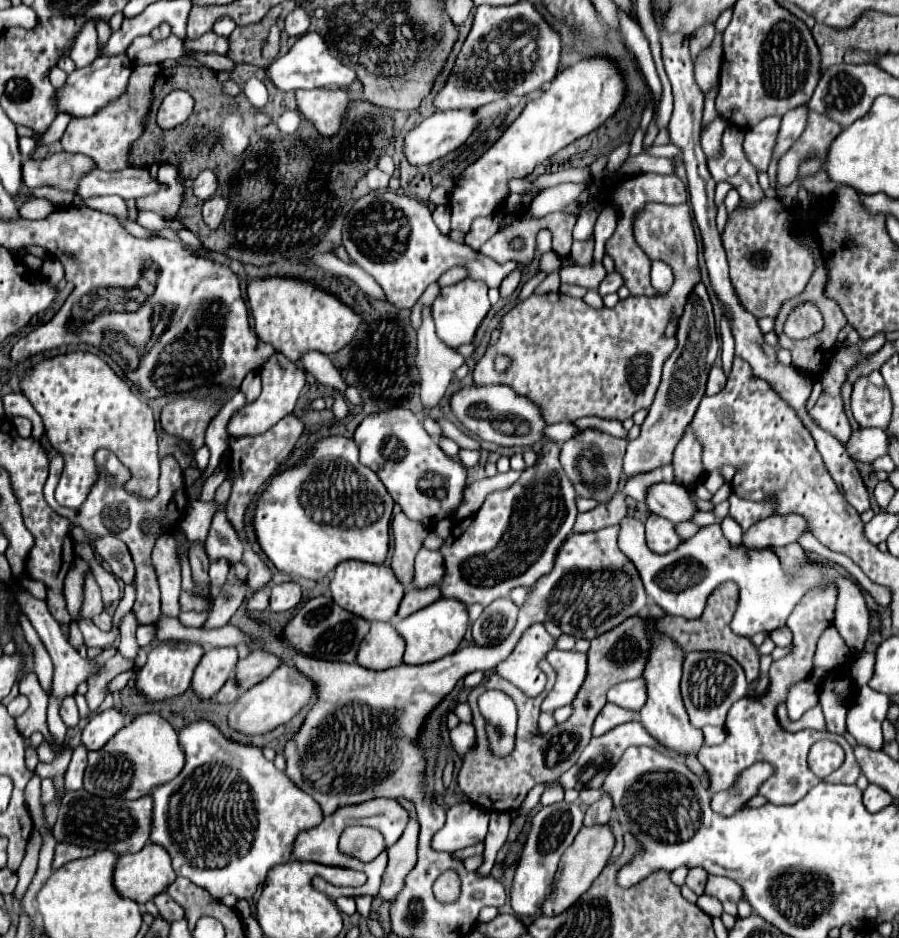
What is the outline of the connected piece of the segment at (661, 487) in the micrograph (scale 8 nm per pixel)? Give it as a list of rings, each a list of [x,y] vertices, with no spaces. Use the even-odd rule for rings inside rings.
[[[675,483],[651,485],[645,493],[645,505],[651,513],[667,517],[669,521],[689,521],[695,513],[695,505],[689,499],[687,489]]]

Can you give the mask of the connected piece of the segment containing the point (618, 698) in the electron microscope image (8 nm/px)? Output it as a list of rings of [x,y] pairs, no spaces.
[[[633,679],[633,681],[623,681],[619,685],[615,685],[609,693],[607,693],[607,701],[625,707],[625,709],[633,709],[639,711],[645,701],[647,701],[647,683],[641,679]]]

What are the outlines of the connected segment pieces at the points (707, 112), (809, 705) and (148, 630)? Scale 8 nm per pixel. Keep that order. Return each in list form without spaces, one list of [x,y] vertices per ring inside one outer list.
[[[717,87],[711,89],[711,95],[705,95],[705,109],[703,109],[703,125],[709,125],[719,113],[715,109],[715,95],[717,95]]]
[[[809,679],[803,681],[803,683],[797,683],[795,687],[791,687],[787,703],[785,703],[787,711],[789,711],[789,717],[799,719],[805,711],[813,709],[819,703],[817,693],[819,693],[819,689]]]
[[[155,623],[139,625],[139,629],[137,629],[137,641],[139,641],[141,647],[153,643],[153,641],[155,641]]]

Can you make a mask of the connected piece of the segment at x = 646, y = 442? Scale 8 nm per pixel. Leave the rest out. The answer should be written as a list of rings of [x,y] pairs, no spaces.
[[[699,281],[691,291],[691,297],[687,297],[687,305],[677,323],[675,339],[677,339],[677,347],[663,365],[663,379],[657,389],[655,401],[649,407],[649,415],[641,425],[641,435],[639,439],[629,441],[627,445],[627,453],[623,461],[623,471],[627,477],[671,463],[673,449],[679,443],[679,437],[683,437],[687,425],[695,415],[695,409],[701,397],[705,395],[705,381],[719,353],[719,341],[715,331],[713,307],[703,281]]]

